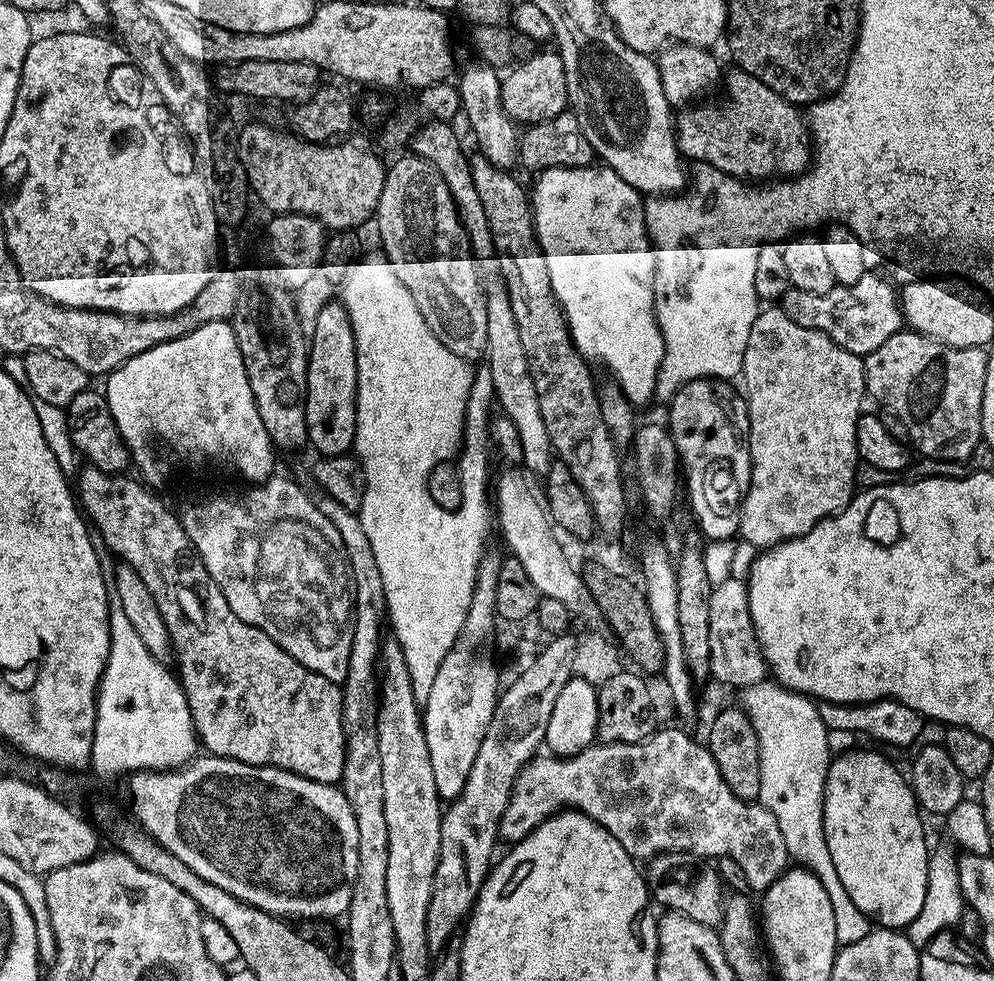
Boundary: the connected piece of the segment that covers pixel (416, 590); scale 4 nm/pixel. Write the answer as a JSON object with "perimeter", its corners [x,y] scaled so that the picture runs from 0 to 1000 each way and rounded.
{"perimeter":[[[385,259],[379,261],[363,260],[358,270],[348,279],[344,293],[341,295],[341,305],[346,315],[350,317],[350,323],[356,336],[356,349],[358,350],[358,451],[356,464],[361,469],[366,480],[366,504],[364,516],[361,520],[364,537],[368,540],[368,546],[372,550],[372,557],[376,560],[376,570],[380,572],[380,582],[384,584],[384,597],[388,606],[388,632],[396,643],[396,651],[402,655],[402,662],[408,673],[408,683],[412,687],[412,699],[416,701],[420,715],[425,716],[433,707],[437,699],[437,689],[441,687],[441,679],[449,667],[457,659],[465,638],[469,634],[469,626],[473,622],[473,610],[477,606],[479,586],[483,580],[483,572],[488,570],[487,557],[492,549],[493,542],[487,538],[487,526],[446,526],[447,519],[439,514],[431,499],[433,481],[437,475],[447,470],[454,470],[464,458],[464,449],[467,444],[467,423],[470,422],[470,406],[473,405],[473,396],[476,383],[476,372],[470,367],[461,365],[461,361],[449,357],[441,345],[429,332],[425,324],[425,316],[412,304],[412,296],[404,292],[400,279],[396,279],[396,271],[392,271],[390,262]]]}

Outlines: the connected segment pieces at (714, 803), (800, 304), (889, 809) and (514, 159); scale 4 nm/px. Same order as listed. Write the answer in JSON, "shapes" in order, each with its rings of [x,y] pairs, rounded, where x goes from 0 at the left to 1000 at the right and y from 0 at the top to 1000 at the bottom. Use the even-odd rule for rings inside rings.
{"shapes":[[[[668,742],[657,745],[651,754],[643,758],[595,758],[580,771],[556,771],[540,769],[521,789],[515,802],[513,818],[503,834],[504,857],[518,858],[529,854],[546,836],[568,826],[578,826],[598,834],[641,878],[652,879],[665,869],[691,869],[701,875],[738,875],[751,887],[756,908],[768,910],[791,888],[795,874],[791,858],[787,858],[787,846],[779,838],[779,830],[764,818],[742,813],[726,793],[722,777],[707,757],[691,750],[684,742]]],[[[871,279],[859,287],[859,292],[850,294],[842,292],[831,300],[815,300],[811,296],[794,294],[789,301],[787,313],[789,319],[803,332],[829,338],[843,353],[855,357],[863,364],[874,363],[891,345],[906,337],[907,319],[902,295],[896,294],[889,285],[878,279]]],[[[861,762],[858,767],[849,767],[840,772],[833,780],[833,792],[831,793],[831,805],[829,806],[829,845],[831,846],[831,862],[835,862],[835,872],[839,874],[839,884],[843,886],[843,895],[847,895],[847,903],[859,915],[859,924],[873,933],[874,939],[880,940],[884,945],[898,948],[912,947],[924,932],[928,932],[928,924],[932,919],[932,903],[934,902],[934,856],[930,853],[930,840],[926,837],[928,825],[922,818],[922,810],[918,808],[918,800],[909,791],[888,771],[885,767],[876,767],[873,762]]],[[[482,64],[473,66],[461,81],[465,118],[466,121],[471,121],[471,126],[479,138],[482,158],[488,159],[499,171],[515,173],[521,167],[521,130],[505,108],[505,77],[504,74],[499,74],[498,68]]]]}

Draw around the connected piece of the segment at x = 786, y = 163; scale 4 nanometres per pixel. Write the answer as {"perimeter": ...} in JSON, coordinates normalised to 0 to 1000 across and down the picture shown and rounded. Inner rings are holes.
{"perimeter":[[[736,71],[733,77],[731,74],[730,86],[731,82],[732,103],[725,110],[697,109],[679,119],[680,148],[684,158],[693,164],[718,169],[731,179],[749,186],[800,181],[812,175],[819,148],[806,111],[779,96],[779,92],[775,92],[771,84],[763,84],[759,75]]]}

